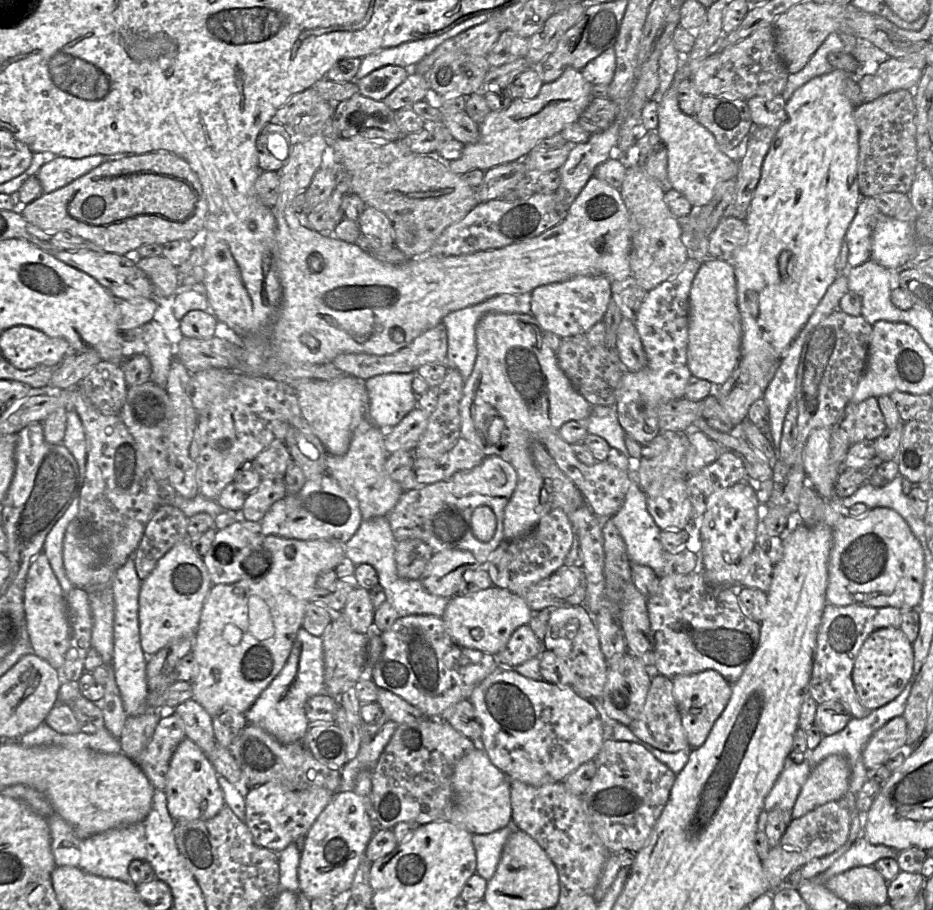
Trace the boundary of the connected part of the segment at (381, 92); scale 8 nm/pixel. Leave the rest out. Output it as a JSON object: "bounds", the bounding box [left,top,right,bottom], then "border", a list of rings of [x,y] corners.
{"bounds":[355,65,409,101],"border":[[[386,65],[355,81],[359,94],[376,101],[383,101],[396,87],[405,81],[409,69]]]}

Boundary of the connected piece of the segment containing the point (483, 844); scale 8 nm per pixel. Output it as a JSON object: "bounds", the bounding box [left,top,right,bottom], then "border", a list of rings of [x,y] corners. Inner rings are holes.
{"bounds":[472,820,519,881],"border":[[[513,820],[497,831],[489,834],[474,834],[472,836],[473,845],[476,852],[476,873],[487,881],[494,875],[501,858],[503,847],[508,837],[519,830]]]}

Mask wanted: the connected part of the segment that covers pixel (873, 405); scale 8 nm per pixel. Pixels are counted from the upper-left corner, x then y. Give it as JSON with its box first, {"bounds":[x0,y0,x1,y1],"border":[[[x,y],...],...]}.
{"bounds":[851,397,886,445],"border":[[[870,397],[857,405],[851,431],[851,445],[877,439],[886,429],[884,416],[876,397]]]}

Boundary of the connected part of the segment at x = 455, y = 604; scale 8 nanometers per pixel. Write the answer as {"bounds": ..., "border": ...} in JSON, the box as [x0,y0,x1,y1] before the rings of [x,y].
{"bounds":[441,586,534,655],"border":[[[491,586],[470,594],[449,598],[441,618],[450,637],[460,646],[497,655],[508,643],[512,633],[530,622],[534,612],[520,594]]]}

